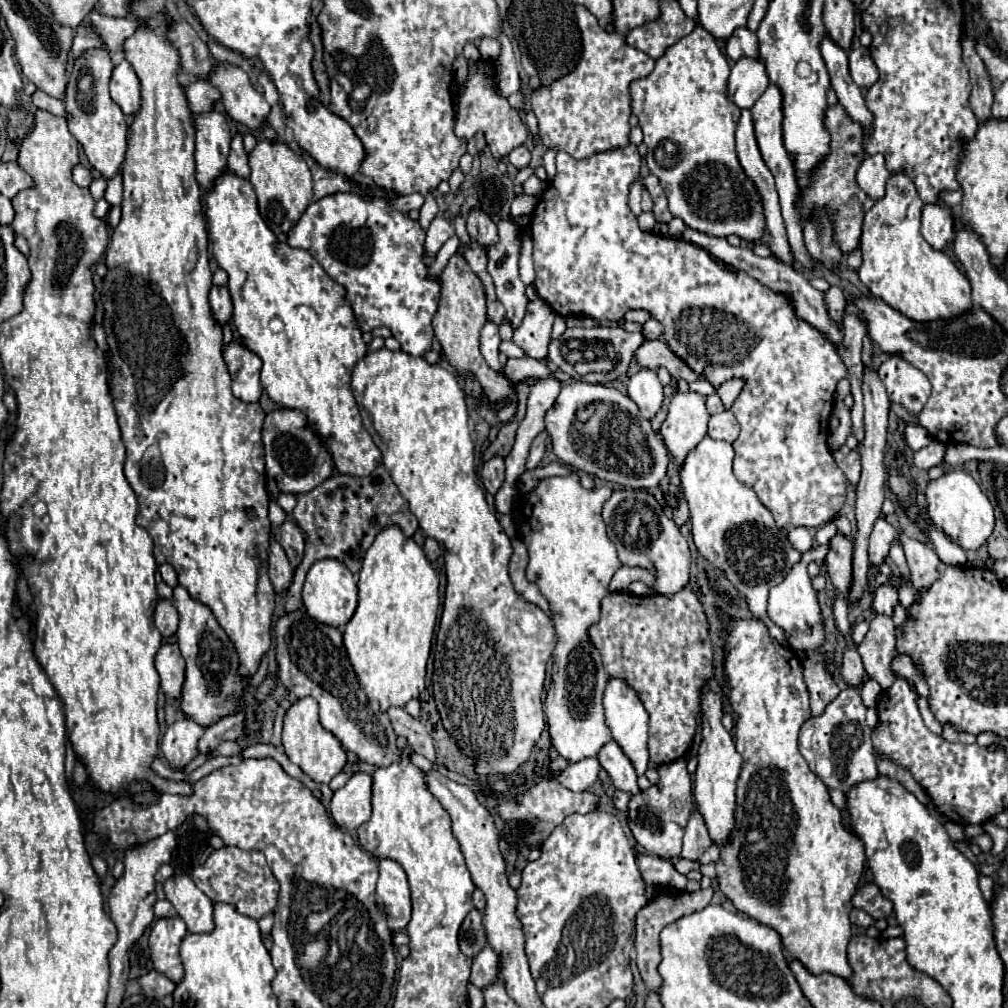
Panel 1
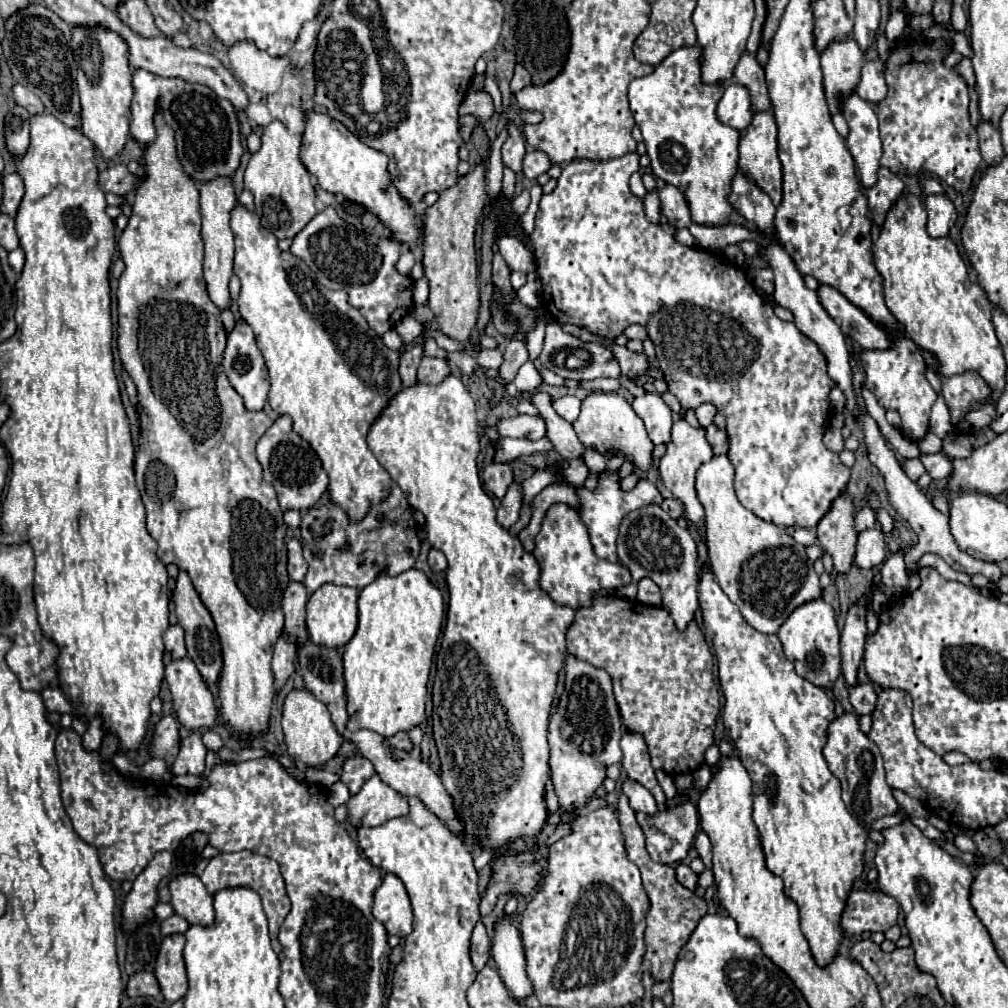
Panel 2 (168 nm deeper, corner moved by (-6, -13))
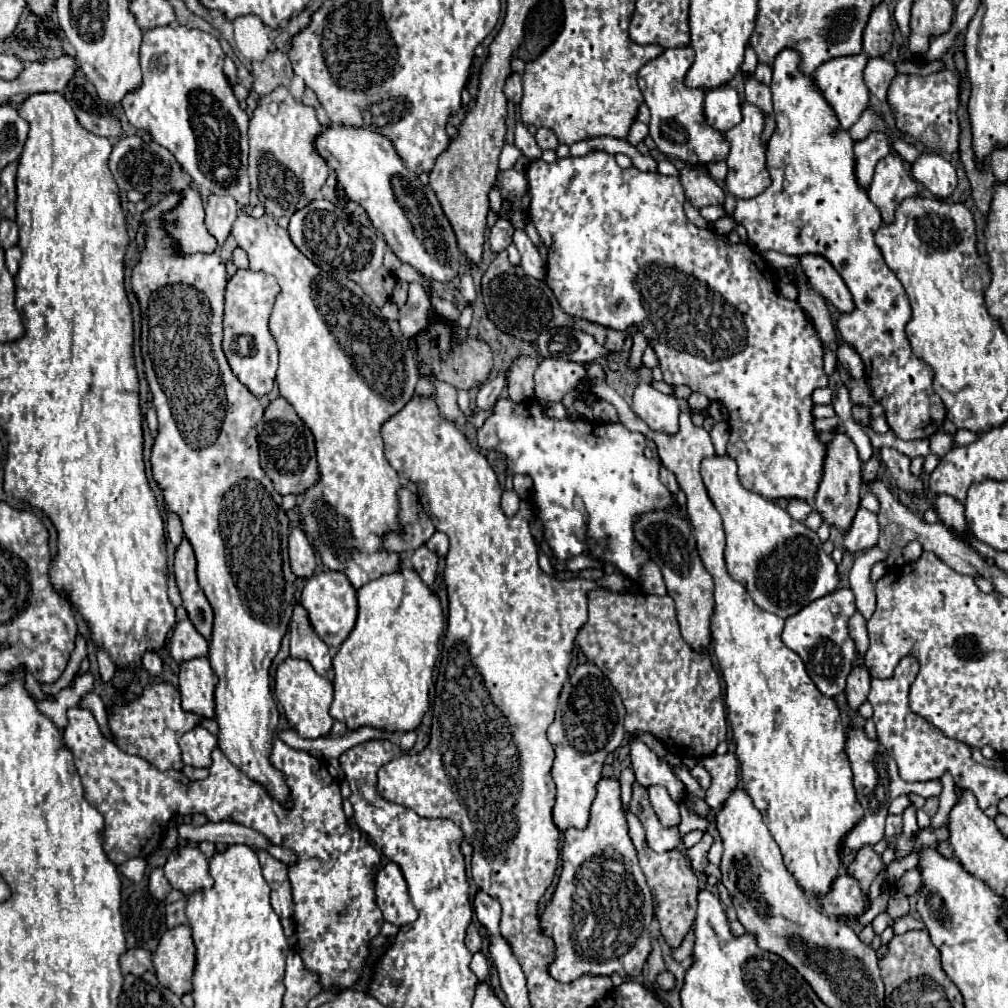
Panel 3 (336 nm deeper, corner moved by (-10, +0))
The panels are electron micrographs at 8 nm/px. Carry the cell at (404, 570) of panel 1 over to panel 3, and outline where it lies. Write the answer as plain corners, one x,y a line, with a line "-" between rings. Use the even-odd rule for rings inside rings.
401,567
401,571
381,575
379,579
363,585
357,591
357,603
357,623
333,657
335,699
331,705
331,717
347,723
349,729
359,729
363,725
389,731
417,729
425,711
429,709
427,693
433,683
433,667
439,653
437,645
445,627
439,597
421,581
415,569

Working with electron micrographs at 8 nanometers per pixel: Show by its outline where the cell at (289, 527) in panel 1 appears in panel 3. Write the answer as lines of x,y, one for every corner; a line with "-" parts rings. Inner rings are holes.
299,527
291,529
291,535
289,535
289,559
291,559
293,573
297,577
311,577
313,575
315,565
317,565
315,551

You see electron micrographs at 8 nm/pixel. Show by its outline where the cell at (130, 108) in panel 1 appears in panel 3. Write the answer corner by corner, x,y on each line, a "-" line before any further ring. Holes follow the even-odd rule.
157,27
143,35
141,45
141,71
143,85
139,91
129,93
121,105
129,119
129,123
137,129
147,131
155,143
169,149
175,159
181,163
183,171
191,175
191,179
211,193
231,195
237,199
241,207
249,203
249,177
247,177
247,125
249,117
239,107
239,101
233,95
229,81
223,75
223,59
225,53
219,41
199,29
187,27

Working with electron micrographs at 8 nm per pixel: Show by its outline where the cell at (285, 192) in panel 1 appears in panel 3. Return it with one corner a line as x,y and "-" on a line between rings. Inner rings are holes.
285,87
259,101
249,121
249,179
251,189
273,217
291,217
295,211
307,207
325,185
329,167
313,149
313,141
321,129
323,125
319,125
315,109
297,103

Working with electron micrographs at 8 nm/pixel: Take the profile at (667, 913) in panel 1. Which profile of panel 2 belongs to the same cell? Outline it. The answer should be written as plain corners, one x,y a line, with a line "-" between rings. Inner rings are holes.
621,794
619,802
617,802
617,818
621,824
621,832
625,836
627,858
641,870
643,888
651,902
651,910
647,914
647,930
645,930
645,944
647,944
645,958
651,964
651,974
655,980
669,980
673,974
673,968
675,968
677,954
685,946
689,936
693,934
693,928
697,926
701,916
707,914
707,904
693,890
689,890
677,882
673,866
657,864
649,858
649,854
645,850
645,834
641,832
637,820
635,820
635,812
629,806
629,800
625,794

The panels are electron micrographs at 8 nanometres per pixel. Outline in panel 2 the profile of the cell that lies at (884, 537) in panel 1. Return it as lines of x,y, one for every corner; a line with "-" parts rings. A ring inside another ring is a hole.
879,528
863,530
857,536
857,550
855,550
853,564
863,570
879,566
885,560
885,552
887,552
885,536

